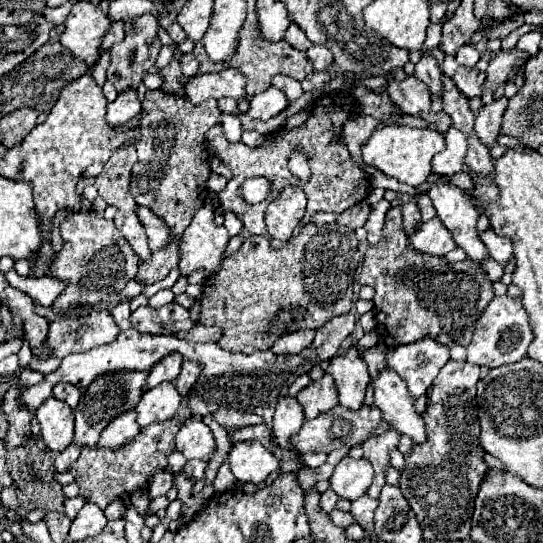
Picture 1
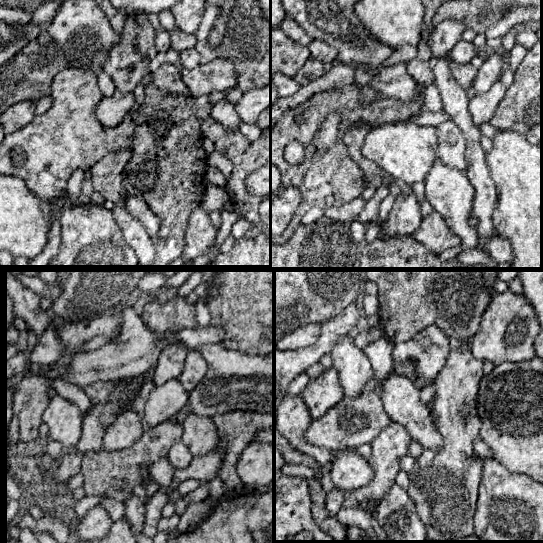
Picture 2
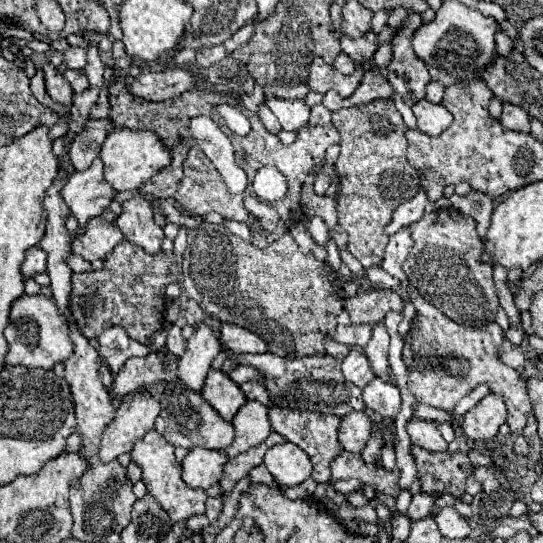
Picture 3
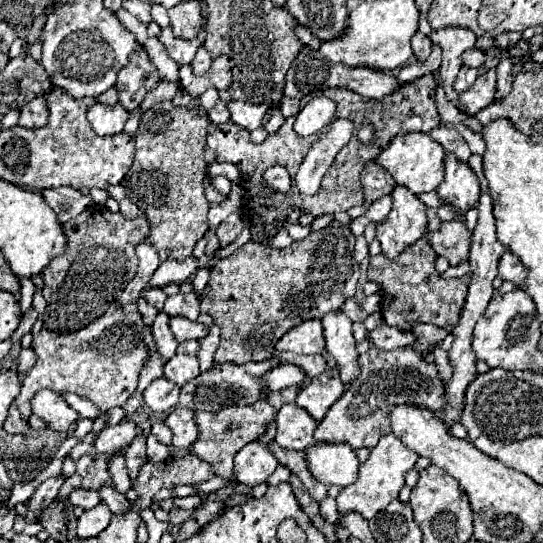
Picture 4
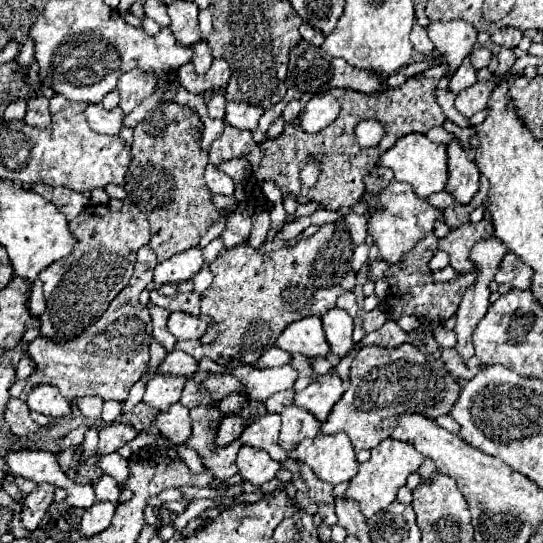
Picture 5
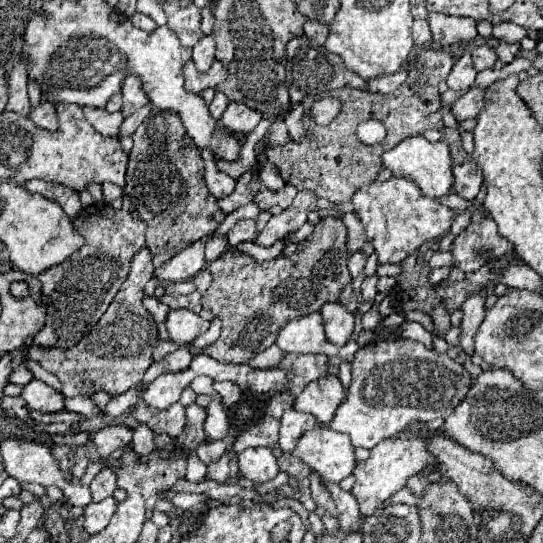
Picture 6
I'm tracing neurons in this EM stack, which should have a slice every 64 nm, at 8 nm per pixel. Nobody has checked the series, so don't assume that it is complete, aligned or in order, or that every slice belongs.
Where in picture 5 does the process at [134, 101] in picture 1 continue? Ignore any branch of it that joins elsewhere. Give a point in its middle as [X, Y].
[103, 122]

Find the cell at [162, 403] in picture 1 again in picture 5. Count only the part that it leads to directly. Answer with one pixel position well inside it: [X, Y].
[163, 391]

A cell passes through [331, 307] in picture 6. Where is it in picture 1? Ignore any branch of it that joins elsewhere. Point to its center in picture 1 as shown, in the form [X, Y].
[351, 372]

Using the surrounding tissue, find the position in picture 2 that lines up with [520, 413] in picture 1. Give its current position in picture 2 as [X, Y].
[524, 410]

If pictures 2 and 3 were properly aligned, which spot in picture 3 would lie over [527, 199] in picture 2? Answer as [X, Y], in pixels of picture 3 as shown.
[11, 204]

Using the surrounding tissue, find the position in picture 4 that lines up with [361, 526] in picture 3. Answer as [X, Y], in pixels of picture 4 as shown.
[181, 526]

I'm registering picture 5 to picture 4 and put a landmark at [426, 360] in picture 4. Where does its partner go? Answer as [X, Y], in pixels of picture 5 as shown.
[426, 360]

